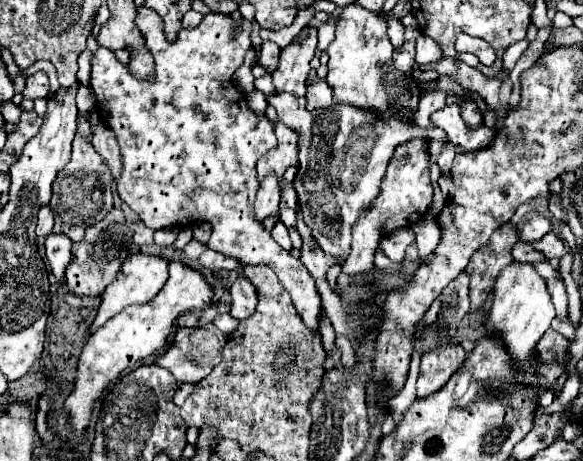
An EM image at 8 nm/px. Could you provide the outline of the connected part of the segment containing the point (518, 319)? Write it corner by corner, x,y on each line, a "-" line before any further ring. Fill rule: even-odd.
515,261
507,265
495,283
493,305
489,313
491,325
487,325
485,321
487,333
491,331
501,333
501,339
507,343
509,355
513,355
517,363
521,363
527,359
527,355
537,345
537,341
543,337
543,333
551,327
553,319
555,319
555,307
551,303
551,295
547,291
545,279
535,271
533,263

